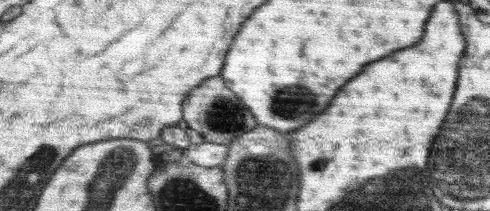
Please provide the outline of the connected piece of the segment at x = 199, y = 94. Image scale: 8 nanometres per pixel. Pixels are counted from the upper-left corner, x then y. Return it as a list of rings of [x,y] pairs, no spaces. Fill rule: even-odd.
[[[211,77],[204,80],[198,88],[190,92],[183,103],[183,121],[190,129],[200,133],[205,141],[228,145],[244,132],[258,127],[254,119],[248,107],[243,105],[240,98],[236,97],[227,85],[224,85],[222,77]]]

